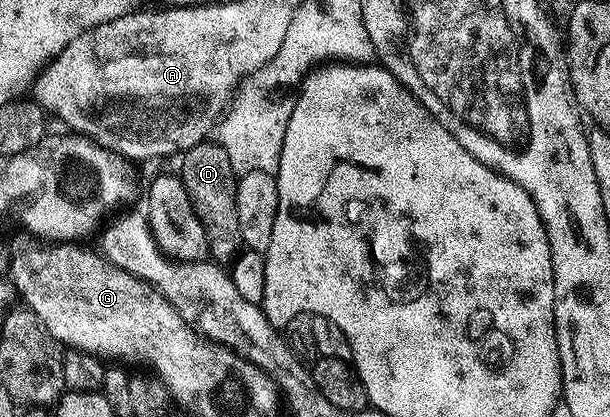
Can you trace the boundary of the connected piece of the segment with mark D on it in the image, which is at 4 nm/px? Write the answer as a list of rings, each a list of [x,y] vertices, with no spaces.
[[[206,139],[195,147],[184,150],[182,157],[185,158],[181,161],[179,176],[183,187],[187,187],[195,215],[199,215],[199,223],[203,223],[209,244],[209,257],[218,263],[232,262],[243,249],[239,231],[239,207],[235,207],[239,174],[231,167],[227,151],[223,151],[223,147],[213,139]]]

